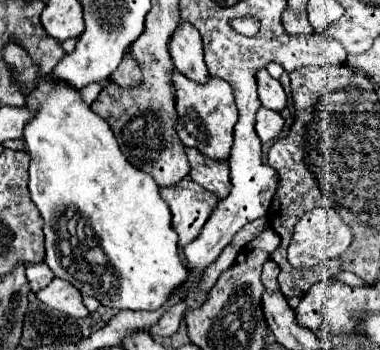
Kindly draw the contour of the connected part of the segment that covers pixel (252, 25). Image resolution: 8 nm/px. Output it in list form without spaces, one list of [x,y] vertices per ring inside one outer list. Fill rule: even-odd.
[[[236,18],[236,20],[232,20],[232,28],[238,30],[240,34],[244,34],[244,36],[254,36],[254,34],[258,32],[260,24],[258,24],[258,20],[250,20],[250,18]]]

